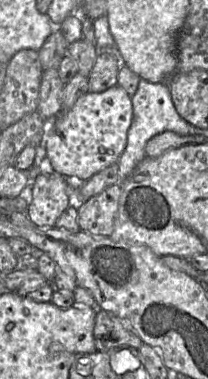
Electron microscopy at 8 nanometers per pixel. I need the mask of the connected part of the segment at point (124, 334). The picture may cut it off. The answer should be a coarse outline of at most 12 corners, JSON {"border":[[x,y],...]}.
{"border":[[97,309],[97,351],[122,346],[138,350],[139,336],[117,316]]}

